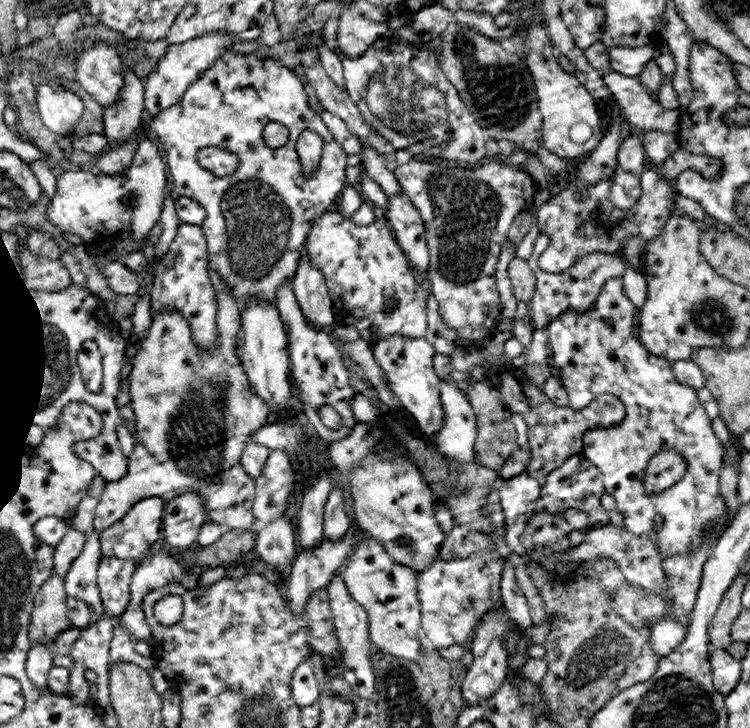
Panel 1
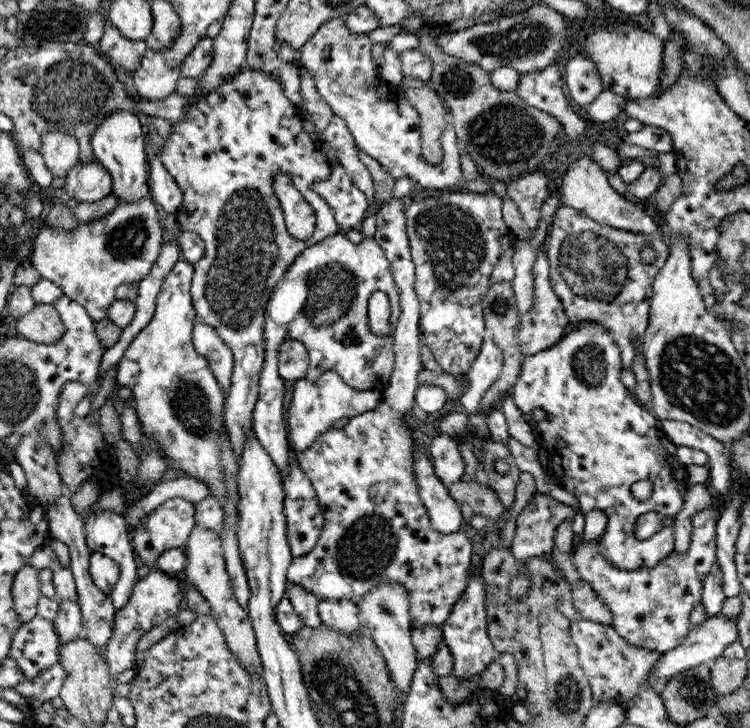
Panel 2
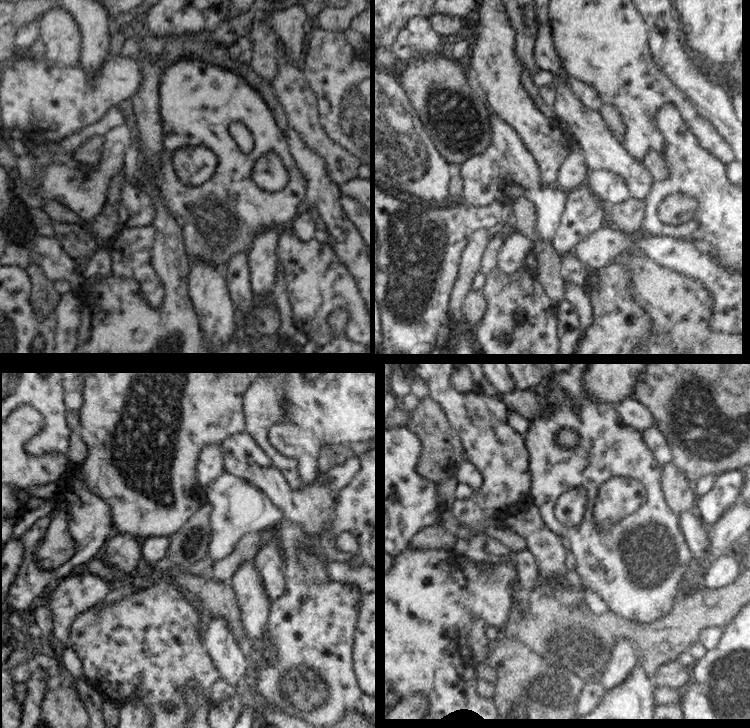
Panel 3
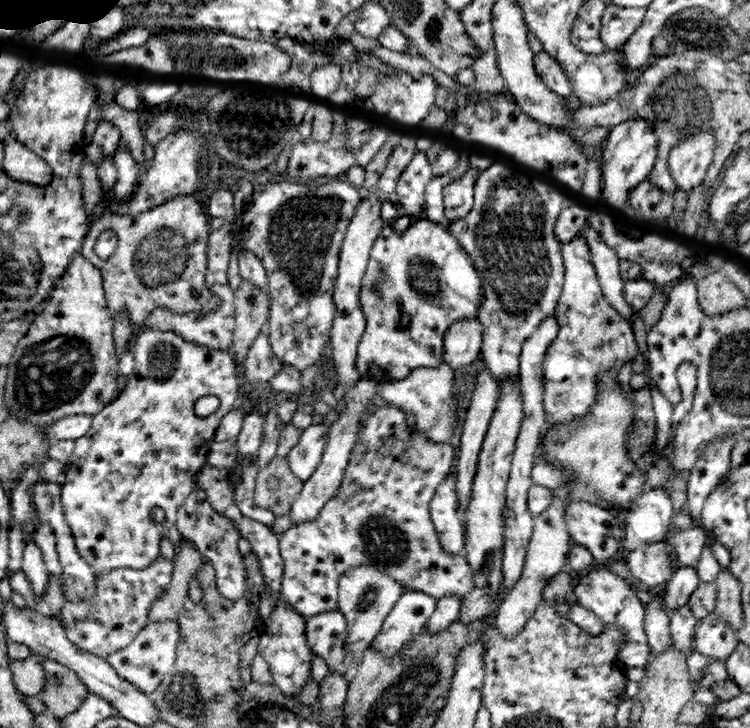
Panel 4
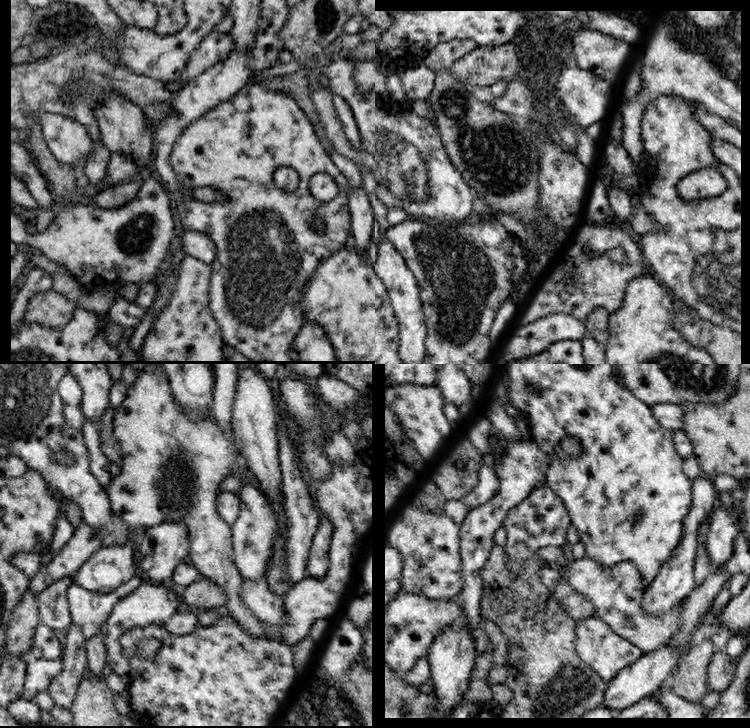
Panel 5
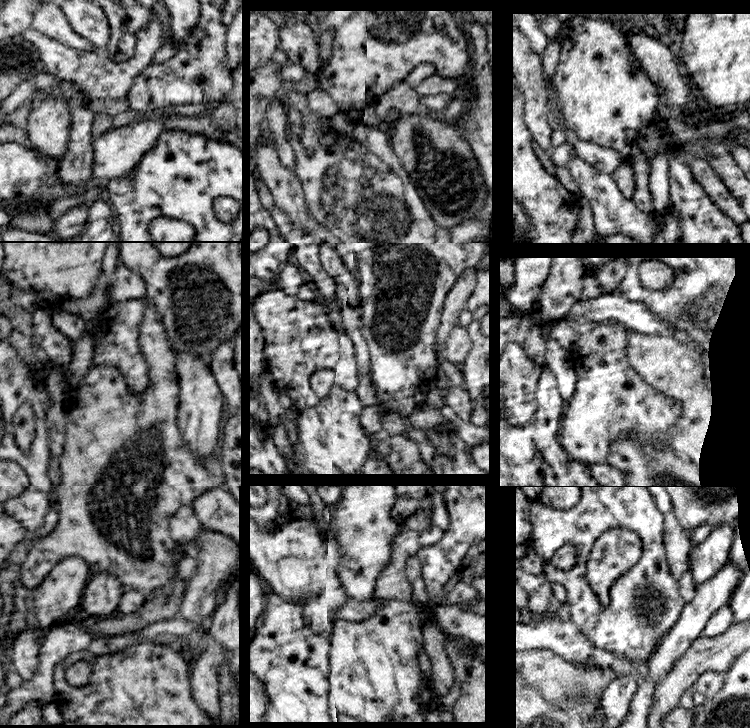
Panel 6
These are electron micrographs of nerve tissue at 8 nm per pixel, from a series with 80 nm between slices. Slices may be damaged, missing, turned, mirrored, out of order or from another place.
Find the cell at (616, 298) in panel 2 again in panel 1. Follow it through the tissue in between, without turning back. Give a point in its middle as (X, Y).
(577, 228)

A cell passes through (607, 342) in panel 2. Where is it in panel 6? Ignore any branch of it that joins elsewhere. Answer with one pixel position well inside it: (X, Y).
(644, 604)

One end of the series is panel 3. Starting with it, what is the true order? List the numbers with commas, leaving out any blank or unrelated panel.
3, 6, 1, 5, 4, 2

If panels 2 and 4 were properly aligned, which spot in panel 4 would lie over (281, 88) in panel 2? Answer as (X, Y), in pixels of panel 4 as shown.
(461, 111)

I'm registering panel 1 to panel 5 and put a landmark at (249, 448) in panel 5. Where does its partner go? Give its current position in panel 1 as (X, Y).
(265, 404)

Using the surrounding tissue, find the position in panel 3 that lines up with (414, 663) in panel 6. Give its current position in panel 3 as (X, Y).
(447, 618)

